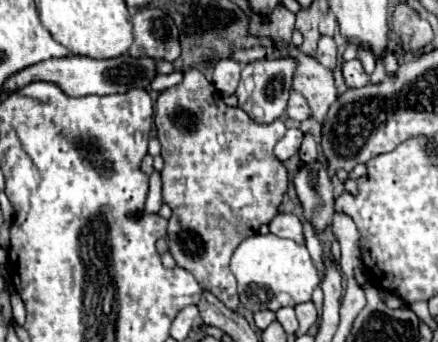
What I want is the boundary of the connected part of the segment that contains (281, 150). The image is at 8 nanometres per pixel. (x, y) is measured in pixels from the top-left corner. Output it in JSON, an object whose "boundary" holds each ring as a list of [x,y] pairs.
{"boundary":[[[290,128],[290,130],[286,130],[284,138],[276,144],[276,150],[274,150],[276,158],[280,158],[280,162],[286,162],[290,156],[298,154],[300,144],[302,144],[302,138],[304,138],[302,130],[298,130],[298,128]]]}

